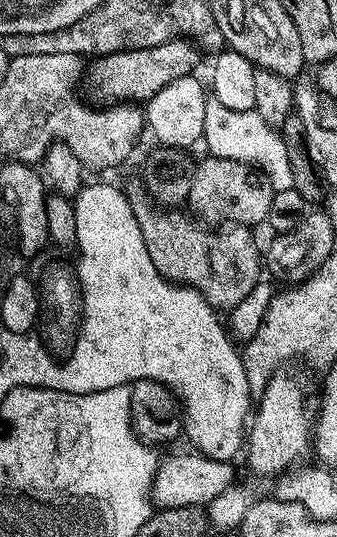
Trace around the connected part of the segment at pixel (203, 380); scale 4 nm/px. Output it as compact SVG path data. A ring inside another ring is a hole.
M88 183L86 186L83 186L78 195L74 197L73 203L75 205L75 217L77 218L77 234L75 235L75 244L78 247L83 247L78 249L78 256L85 261L85 267L81 270L82 276L85 277L85 282L87 283L87 328L85 329L85 338L83 340L79 340L79 353L76 354L73 358L73 366L69 366L67 370L57 370L56 372L51 369L44 369L43 373L40 374L38 383L43 386L50 386L52 388L56 388L57 390L61 390L62 392L72 392L73 394L89 394L90 392L100 392L101 390L109 390L113 386L121 386L122 384L126 384L128 386L135 383L137 380L156 380L157 382L161 382L162 384L167 385L168 388L171 389L172 392L175 393L176 396L179 397L181 401L181 407L183 410L183 415L185 417L185 436L188 436L189 439L192 440L193 443L196 444L198 451L202 453L202 455L210 456L212 460L226 460L228 462L234 461L236 458L235 455L238 454L239 450L244 447L245 444L245 429L249 424L249 413L253 408L253 393L249 390L249 382L245 378L245 366L243 365L243 358L240 352L240 349L237 346L236 341L232 339L229 335L228 329L225 327L224 321L221 319L219 321L220 313L216 311L216 309L211 307L211 304L196 290L195 288L187 287L185 284L172 283L163 277L157 270L156 266L153 266L153 261L150 257L149 251L146 250L145 240L142 238L141 226L137 226L137 218L133 214L133 210L131 209L131 202L128 196L128 193L125 191L122 192L119 188L114 188L111 184L91 184Z

